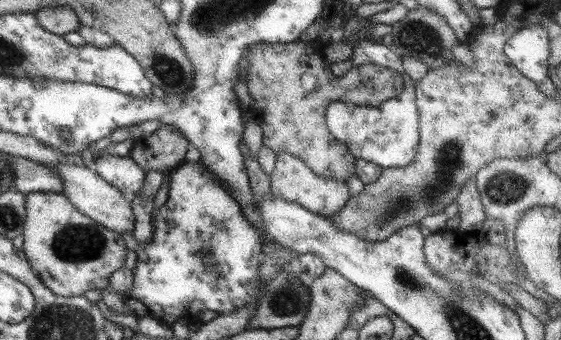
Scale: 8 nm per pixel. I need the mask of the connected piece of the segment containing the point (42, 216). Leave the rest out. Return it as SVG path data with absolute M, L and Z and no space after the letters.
M29 192L24 210L21 251L42 285L59 297L110 288L109 277L124 263L127 251L120 235L81 215L61 193Z

